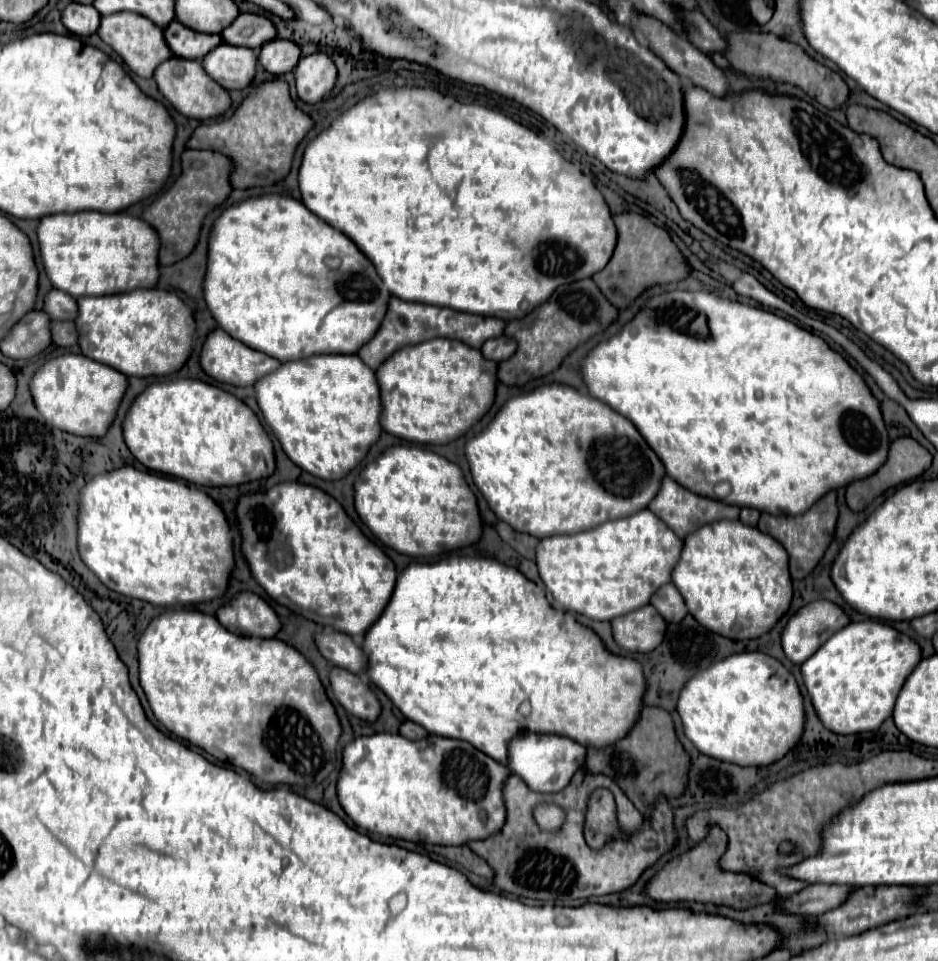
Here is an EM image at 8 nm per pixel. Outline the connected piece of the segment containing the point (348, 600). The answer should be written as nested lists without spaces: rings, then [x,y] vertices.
[[[284,481],[266,491],[240,495],[234,515],[242,535],[242,555],[248,569],[274,601],[318,625],[330,625],[358,639],[380,617],[396,583],[394,563],[356,527],[334,497],[312,485]]]

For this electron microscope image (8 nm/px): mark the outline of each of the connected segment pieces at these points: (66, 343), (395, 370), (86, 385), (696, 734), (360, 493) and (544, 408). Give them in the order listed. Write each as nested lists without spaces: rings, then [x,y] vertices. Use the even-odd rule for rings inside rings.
[[[52,321],[50,333],[52,333],[54,345],[58,345],[58,347],[72,347],[78,341],[78,333],[76,333],[72,321]]]
[[[436,337],[416,345],[400,347],[398,351],[394,351],[394,355],[386,357],[384,363],[376,369],[376,381],[380,385],[380,397],[382,397],[380,425],[386,433],[412,443],[444,445],[460,437],[462,433],[466,433],[490,409],[494,401],[496,363],[486,361],[478,349],[472,349],[462,341]]]
[[[74,353],[46,361],[30,381],[30,395],[38,413],[56,429],[82,437],[100,437],[106,433],[124,391],[126,375]]]
[[[754,651],[754,653],[734,653],[722,661],[716,661],[714,665],[710,665],[706,671],[700,671],[696,675],[692,675],[682,691],[680,691],[680,697],[678,697],[678,705],[676,705],[676,711],[682,719],[682,729],[684,729],[684,735],[694,743],[694,747],[708,755],[708,757],[714,757],[714,759],[720,759],[720,761],[728,761],[728,763],[736,763],[736,765],[768,765],[768,763],[774,763],[778,761],[780,757],[784,757],[788,753],[788,749],[792,749],[802,733],[802,727],[804,727],[804,707],[802,707],[802,695],[800,695],[800,689],[796,685],[796,679],[792,677],[792,673],[780,663],[776,661],[774,657],[770,655],[764,655],[760,651]]]
[[[394,445],[388,447],[376,461],[368,463],[354,481],[354,507],[360,519],[386,547],[392,547],[394,551],[410,557],[440,555],[478,541],[482,533],[476,497],[466,485],[458,465],[420,447]]]
[[[562,383],[540,385],[508,399],[496,417],[468,439],[464,451],[472,481],[496,517],[512,529],[538,539],[586,531],[604,521],[646,509],[664,477],[662,461],[626,417],[620,415],[618,433],[618,413],[612,407]]]

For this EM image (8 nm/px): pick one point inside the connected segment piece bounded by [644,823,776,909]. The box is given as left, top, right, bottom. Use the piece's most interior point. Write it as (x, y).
(694, 876)

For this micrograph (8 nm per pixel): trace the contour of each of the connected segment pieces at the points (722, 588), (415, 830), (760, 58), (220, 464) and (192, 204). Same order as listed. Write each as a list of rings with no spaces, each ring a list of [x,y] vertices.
[[[714,521],[686,535],[682,553],[672,569],[672,583],[686,601],[688,613],[706,629],[730,639],[754,639],[770,631],[788,611],[792,601],[792,583],[788,573],[788,553],[770,535],[738,521]]]
[[[376,733],[356,737],[342,751],[342,769],[338,773],[336,793],[346,815],[362,829],[392,839],[408,839],[414,843],[434,845],[464,845],[472,839],[486,839],[504,825],[502,783],[510,769],[482,751],[474,749],[468,741],[446,739],[428,735],[420,741],[410,741],[402,735]]]
[[[732,33],[728,37],[728,53],[726,59],[732,63],[734,69],[758,77],[758,79],[770,79],[780,83],[790,83],[794,87],[800,87],[808,97],[816,99],[826,109],[838,109],[848,101],[848,85],[842,81],[838,73],[832,69],[818,65],[814,59],[810,59],[798,45],[788,43],[784,39],[778,39],[776,35],[762,35],[762,33]]]
[[[174,377],[168,381],[148,385],[128,407],[126,419],[122,421],[122,437],[130,453],[144,467],[204,487],[248,483],[272,475],[276,467],[272,441],[260,425],[258,417],[234,395],[198,379]]]
[[[190,149],[180,155],[180,177],[168,187],[168,191],[158,195],[142,211],[142,219],[148,225],[152,225],[152,229],[160,237],[160,251],[158,251],[160,263],[172,265],[192,251],[204,215],[212,207],[222,203],[230,193],[230,183],[228,183],[230,165],[232,163],[226,155],[222,157],[222,153],[214,153],[214,151]]]

